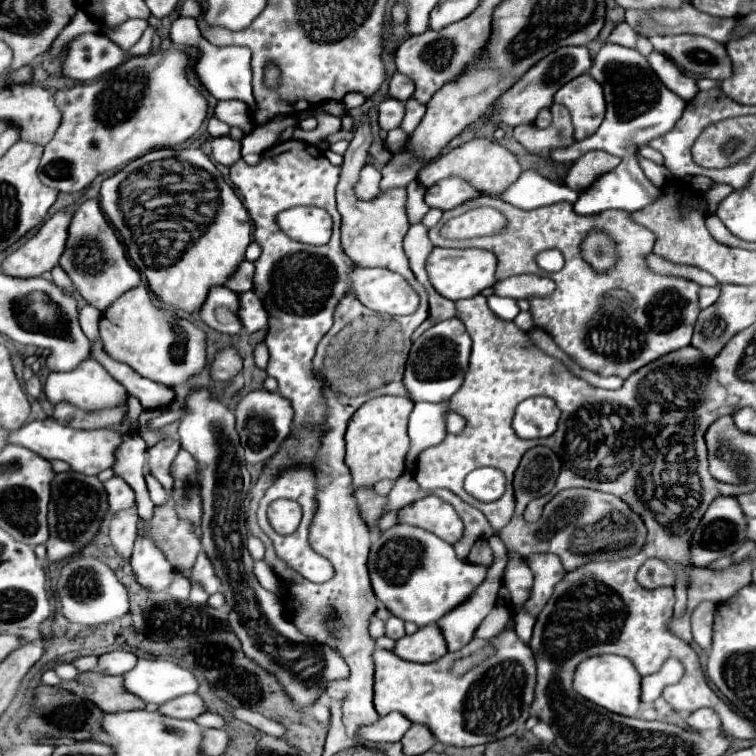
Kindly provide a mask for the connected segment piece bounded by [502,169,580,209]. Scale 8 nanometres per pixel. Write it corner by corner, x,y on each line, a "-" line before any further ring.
526,169
518,177
518,181
512,187
508,187
506,195
502,195
502,201
512,203
514,207
520,207
520,209
538,209
560,201
576,203
578,195
580,193
570,189
568,185
546,179
534,169

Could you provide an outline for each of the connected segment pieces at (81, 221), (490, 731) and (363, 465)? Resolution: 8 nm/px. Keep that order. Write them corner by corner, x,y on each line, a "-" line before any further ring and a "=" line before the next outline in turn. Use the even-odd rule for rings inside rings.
88,199
84,203
80,203
78,209
74,211
70,227
68,227
66,249
64,249
58,265
68,273
76,291
86,299
86,303
96,307
98,311
104,311
106,307
110,307
120,295
138,287
138,283
142,281
138,269
134,269
128,263
128,259
124,255
124,247
120,245
116,233
108,225
104,213
100,211
98,199
-
86,241
94,241
100,251
76,251
=
514,629
502,631
498,637
486,641
486,639
474,639
464,647
464,651
478,651
486,645
494,645
494,653
472,667
464,675
452,673
454,661
462,659
462,653
446,653
442,659
434,663
412,663
404,661
394,651
376,649
374,651
374,665
376,665
376,677
374,677
374,707
378,715
388,715
392,711
402,711
402,715
410,717
412,723
426,723
434,737
442,741
444,745
454,747
472,747
472,745
484,745
490,741
504,739
518,731
520,723
524,725
530,717
530,705
534,697
534,685
536,685
536,661
530,647
516,635
=
376,397
352,415
346,431
344,461
352,473
354,487
368,487
382,479
398,479
406,471
404,457
410,449
410,437
406,433
406,427
412,407
414,401
408,397

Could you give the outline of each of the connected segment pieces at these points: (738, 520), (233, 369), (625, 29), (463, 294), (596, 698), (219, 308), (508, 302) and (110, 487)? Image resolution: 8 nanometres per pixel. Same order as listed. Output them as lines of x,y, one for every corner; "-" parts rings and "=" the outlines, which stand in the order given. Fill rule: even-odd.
718,497
708,507
698,531
692,539
692,563
698,567
706,567
708,563
732,555
746,539
746,517
740,509
740,503
734,497
=
226,347
216,353
210,375
212,375
212,379
218,379
218,381
230,381
240,371
242,371
242,359
240,359
238,351
232,347
=
620,23
608,37
610,43
618,43
618,45
624,45
624,47
634,48
638,40
636,31
628,25
628,23
=
434,247
426,261
426,271
434,289
452,301
468,299
478,295
482,289
492,287
496,283
496,255
484,249
442,249
=
598,655
580,663
574,671
574,689
588,701
614,711
618,715
634,717
640,711
640,675
634,665
620,655
=
212,287
210,295
200,311
202,321
218,333
238,335
242,333
242,323
238,319
238,295
228,287
=
492,295
492,297
488,297
488,305
500,319
508,319
508,321
512,321
520,313
520,309
516,305
516,299
=
114,475
112,479
108,479
104,483
106,493
108,493
108,501
110,501
110,513
118,513
122,511
122,507
132,507
136,503
134,499
134,491
132,487
118,475

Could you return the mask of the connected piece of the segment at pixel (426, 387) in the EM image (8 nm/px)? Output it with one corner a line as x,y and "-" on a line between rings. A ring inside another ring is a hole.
456,317
446,319
430,327
422,337
418,337
412,343
406,371
404,371
404,387
410,393
412,399
428,399
428,401
440,401
450,399
458,385
462,385
462,373
466,373
468,359
470,359
470,335
466,333
464,323
460,323

